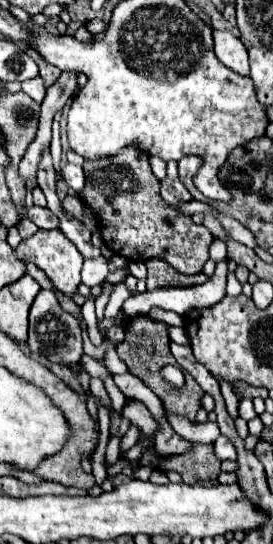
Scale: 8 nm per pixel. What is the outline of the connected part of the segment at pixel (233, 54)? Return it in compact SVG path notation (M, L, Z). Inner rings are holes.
M214 30L214 52L218 60L238 74L248 74L248 52L244 44L230 32Z

